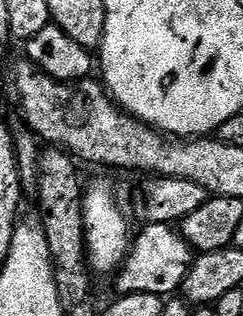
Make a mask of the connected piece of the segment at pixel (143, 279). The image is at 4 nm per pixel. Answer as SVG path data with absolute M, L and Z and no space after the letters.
M147 225L141 226L142 230L137 230L133 238L130 252L126 254L125 261L122 262L117 270L118 293L125 295L128 293L143 293L144 295L156 295L166 299L171 295L177 294L182 288L184 279L188 275L191 265L194 264L195 254L190 248L190 244L182 238L181 232L177 228L168 225Z

